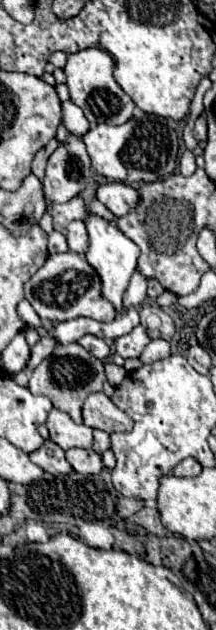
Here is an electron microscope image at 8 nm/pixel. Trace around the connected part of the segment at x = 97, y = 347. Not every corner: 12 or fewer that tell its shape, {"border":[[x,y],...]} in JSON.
{"border":[[85,335],[79,345],[97,359],[109,357],[109,345],[95,337]]}

